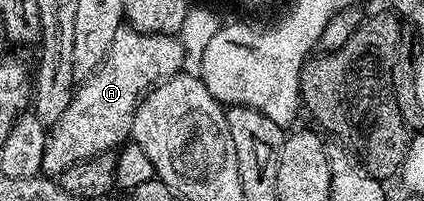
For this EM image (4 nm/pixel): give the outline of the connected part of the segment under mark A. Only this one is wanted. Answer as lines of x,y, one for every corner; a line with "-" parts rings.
122,27
115,35
105,56
105,64
98,67
90,77
84,78
76,86
67,111
52,126
45,142
40,172
50,178
60,178
63,171
74,167
83,160
89,160
100,153
108,153
126,144
133,131
133,116
137,102
157,84
158,81
173,76
182,68
185,61
185,49
177,42
178,38
164,33
138,33
136,29

